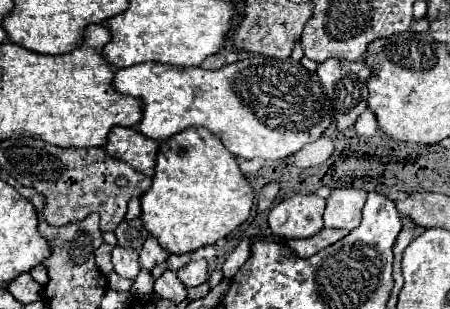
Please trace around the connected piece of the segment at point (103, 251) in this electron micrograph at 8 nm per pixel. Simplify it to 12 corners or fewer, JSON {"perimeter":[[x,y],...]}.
{"perimeter":[[101,244],[95,250],[97,268],[103,274],[113,270],[113,246]]}

